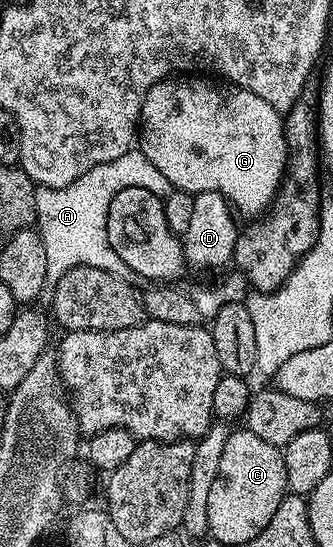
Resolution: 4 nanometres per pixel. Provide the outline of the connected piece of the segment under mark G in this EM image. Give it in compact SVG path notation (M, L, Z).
M170 75L149 88L141 108L139 151L167 175L174 189L194 195L221 193L238 214L246 213L249 219L264 214L272 205L290 155L282 113L251 91L205 75Z

